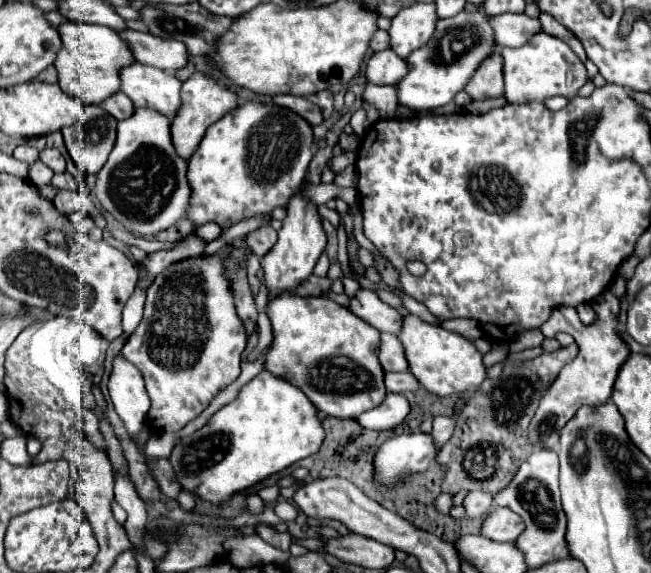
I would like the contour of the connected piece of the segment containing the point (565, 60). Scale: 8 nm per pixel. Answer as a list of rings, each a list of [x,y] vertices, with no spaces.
[[[539,33],[531,43],[519,49],[503,49],[503,75],[507,81],[505,97],[509,103],[527,103],[527,101],[543,101],[553,95],[563,95],[567,99],[575,97],[579,87],[589,79],[583,61],[571,51],[571,47],[559,37]]]

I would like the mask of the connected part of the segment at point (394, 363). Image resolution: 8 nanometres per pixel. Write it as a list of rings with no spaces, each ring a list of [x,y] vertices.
[[[381,333],[379,361],[383,365],[383,371],[407,371],[409,369],[409,363],[405,359],[405,351],[403,351],[397,335]]]

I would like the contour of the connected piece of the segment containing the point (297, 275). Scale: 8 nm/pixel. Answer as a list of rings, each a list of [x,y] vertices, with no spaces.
[[[297,193],[295,199],[291,199],[291,203],[287,205],[287,217],[283,219],[283,227],[279,231],[279,241],[261,259],[261,269],[263,269],[263,277],[265,277],[269,295],[279,297],[279,295],[295,291],[313,273],[313,267],[315,267],[321,251],[325,249],[325,243],[327,243],[327,239],[325,239],[325,231],[321,227],[321,217],[317,213],[317,207],[311,201],[303,199],[301,193]]]

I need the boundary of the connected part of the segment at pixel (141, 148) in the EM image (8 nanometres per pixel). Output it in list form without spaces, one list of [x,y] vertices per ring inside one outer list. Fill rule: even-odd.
[[[147,107],[135,109],[131,119],[119,121],[119,137],[115,141],[115,147],[103,165],[103,169],[97,173],[97,181],[93,187],[93,193],[101,207],[115,217],[133,235],[139,237],[155,237],[157,233],[177,225],[191,205],[191,185],[187,181],[187,159],[183,159],[173,145],[171,139],[171,119],[165,115],[159,115],[159,111],[151,111]]]

